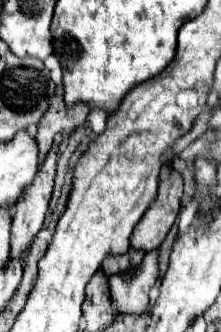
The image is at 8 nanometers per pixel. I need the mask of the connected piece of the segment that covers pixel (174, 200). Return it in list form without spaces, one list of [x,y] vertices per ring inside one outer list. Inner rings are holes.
[[[171,169],[169,179],[159,183],[157,197],[153,199],[151,207],[141,217],[141,221],[137,223],[131,235],[131,245],[135,249],[151,251],[163,243],[165,235],[169,233],[171,225],[175,223],[179,215],[181,195],[183,195],[183,179],[179,171]]]

